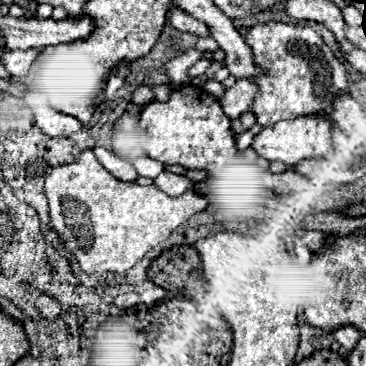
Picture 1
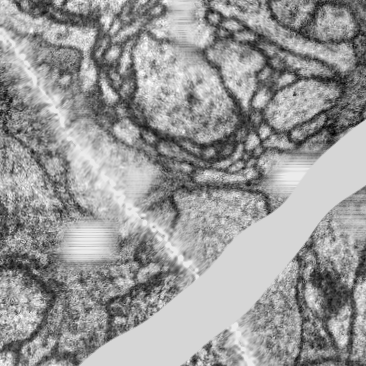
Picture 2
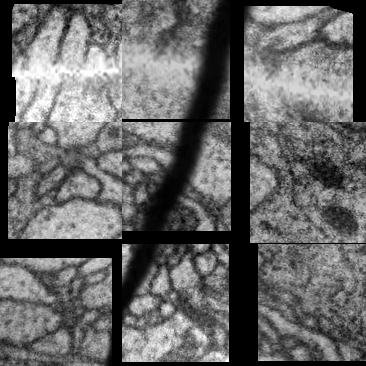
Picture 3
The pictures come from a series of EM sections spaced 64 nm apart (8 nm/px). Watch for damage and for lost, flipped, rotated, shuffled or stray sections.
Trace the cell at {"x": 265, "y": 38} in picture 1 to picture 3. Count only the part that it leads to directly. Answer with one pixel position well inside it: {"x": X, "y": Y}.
{"x": 58, "y": 343}

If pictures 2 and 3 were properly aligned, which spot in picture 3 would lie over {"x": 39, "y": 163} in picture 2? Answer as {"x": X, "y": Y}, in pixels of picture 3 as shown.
{"x": 307, "y": 205}

